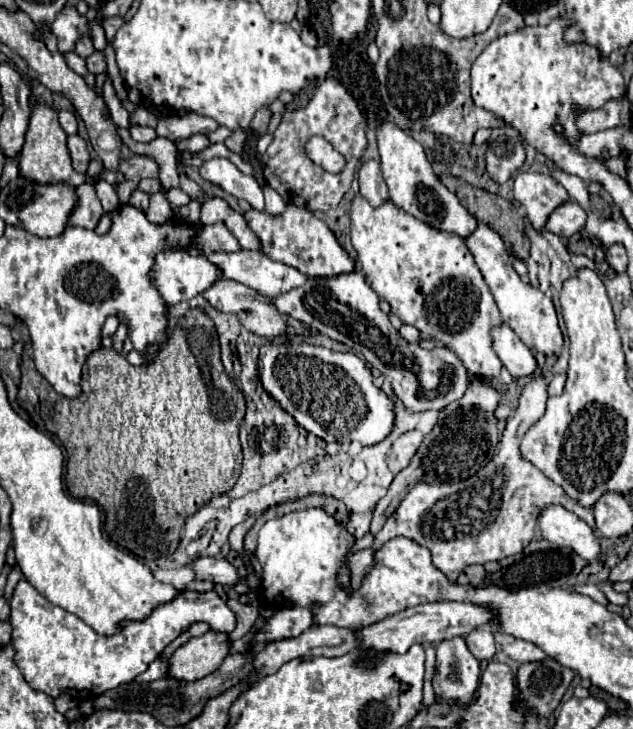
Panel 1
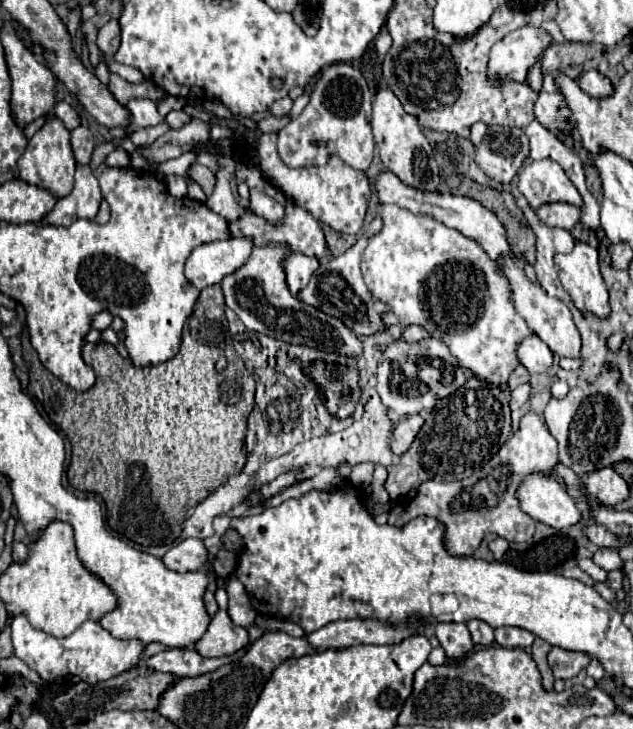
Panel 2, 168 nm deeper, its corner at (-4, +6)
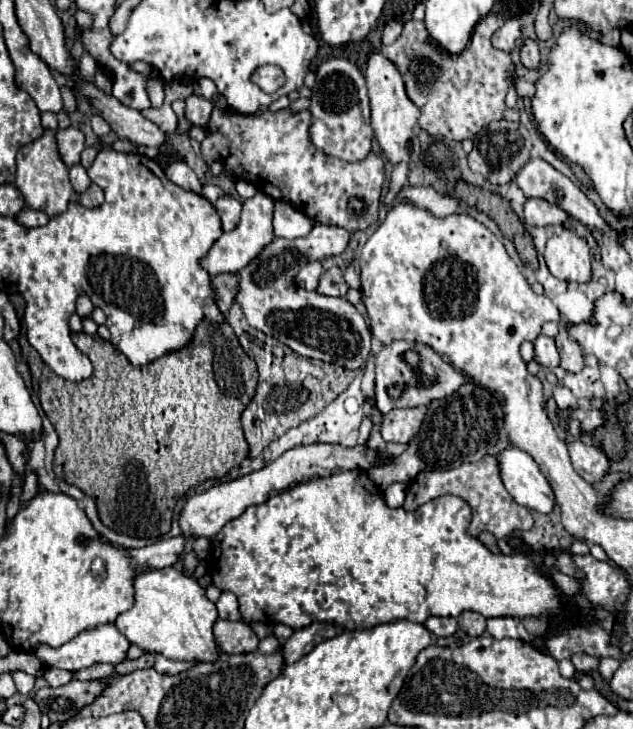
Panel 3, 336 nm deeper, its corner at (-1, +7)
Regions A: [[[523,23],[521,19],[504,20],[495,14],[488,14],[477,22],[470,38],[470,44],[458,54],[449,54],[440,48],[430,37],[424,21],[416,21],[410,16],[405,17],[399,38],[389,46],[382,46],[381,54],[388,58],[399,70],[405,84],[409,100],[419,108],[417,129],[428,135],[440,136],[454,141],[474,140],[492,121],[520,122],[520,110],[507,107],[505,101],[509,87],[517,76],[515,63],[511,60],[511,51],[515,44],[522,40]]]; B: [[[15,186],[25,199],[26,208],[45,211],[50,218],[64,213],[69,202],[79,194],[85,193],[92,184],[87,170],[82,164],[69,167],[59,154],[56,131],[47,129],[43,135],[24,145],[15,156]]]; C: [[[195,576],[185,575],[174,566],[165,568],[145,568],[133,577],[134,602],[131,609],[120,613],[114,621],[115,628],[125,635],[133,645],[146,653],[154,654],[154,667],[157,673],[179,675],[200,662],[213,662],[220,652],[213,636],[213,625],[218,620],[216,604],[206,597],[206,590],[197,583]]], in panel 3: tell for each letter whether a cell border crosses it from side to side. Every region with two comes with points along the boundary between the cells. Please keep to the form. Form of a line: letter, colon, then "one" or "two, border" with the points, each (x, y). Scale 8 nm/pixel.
A: two, border (506, 20), (492, 35), (490, 40), (497, 49), (509, 53)
B: two, border (70, 167), (68, 170), (69, 182), (75, 196)
C: two, border (154, 654), (162, 653), (169, 658), (178, 660), (196, 659), (200, 661)

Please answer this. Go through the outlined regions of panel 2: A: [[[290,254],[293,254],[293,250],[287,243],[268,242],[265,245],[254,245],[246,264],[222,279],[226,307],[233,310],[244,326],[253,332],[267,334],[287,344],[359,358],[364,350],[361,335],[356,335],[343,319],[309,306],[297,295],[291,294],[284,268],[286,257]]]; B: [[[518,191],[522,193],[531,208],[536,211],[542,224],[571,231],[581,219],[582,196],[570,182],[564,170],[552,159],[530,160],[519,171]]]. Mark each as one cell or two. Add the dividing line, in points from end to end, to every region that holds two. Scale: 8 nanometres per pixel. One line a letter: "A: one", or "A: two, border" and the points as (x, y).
A: one
B: two, border (580, 209), (573, 204), (558, 201), (543, 203), (535, 210)

